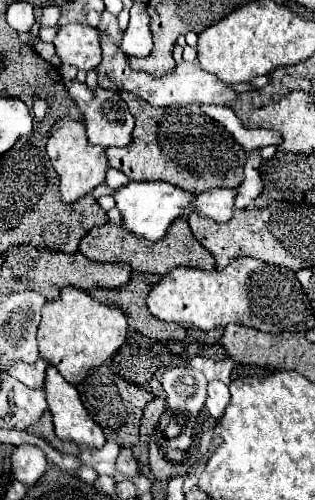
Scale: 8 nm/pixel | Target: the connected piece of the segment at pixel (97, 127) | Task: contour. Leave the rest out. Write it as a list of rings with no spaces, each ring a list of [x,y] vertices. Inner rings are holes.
[[[71,80],[65,86],[67,86],[69,94],[73,96],[73,100],[77,102],[77,106],[85,114],[85,126],[87,126],[87,136],[89,136],[91,144],[99,144],[99,146],[109,148],[109,146],[127,146],[131,142],[131,132],[133,132],[135,122],[117,92],[109,92],[99,86],[95,90],[89,90],[85,84],[81,84],[77,80]]]

